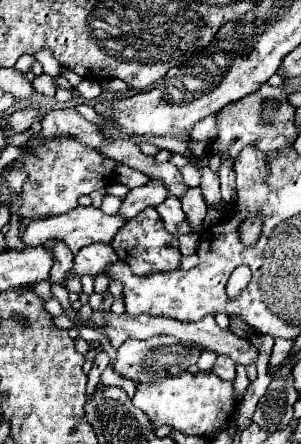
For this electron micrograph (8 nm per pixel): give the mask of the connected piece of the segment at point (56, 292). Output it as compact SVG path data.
M51 283L51 291L53 295L60 301L62 307L64 308L64 311L67 314L73 318L79 314L79 311L74 310L69 304L69 292L66 290L66 288L62 288L58 284Z

